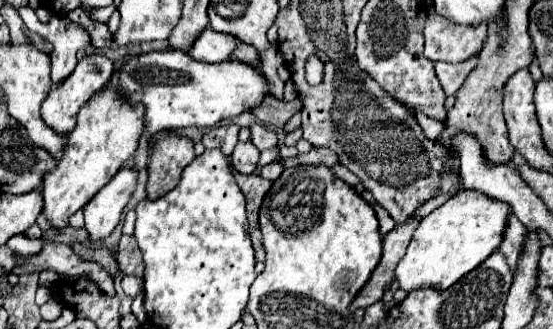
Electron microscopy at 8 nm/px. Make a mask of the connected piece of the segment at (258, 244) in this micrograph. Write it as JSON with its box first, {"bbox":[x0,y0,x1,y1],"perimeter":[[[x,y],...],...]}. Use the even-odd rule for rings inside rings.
{"bbox":[234,171,272,261],"perimeter":[[[234,171],[234,179],[238,187],[242,189],[246,203],[248,203],[248,221],[250,221],[250,237],[252,237],[252,247],[256,251],[256,261],[264,261],[264,249],[262,249],[262,235],[258,229],[258,209],[262,205],[264,195],[272,187],[272,181],[266,181],[264,177],[258,175],[242,175]]]}

